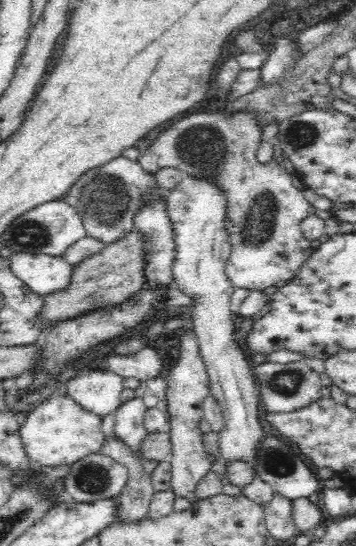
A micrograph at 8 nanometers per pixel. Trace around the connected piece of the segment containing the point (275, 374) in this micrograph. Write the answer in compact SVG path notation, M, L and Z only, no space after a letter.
M303 360L289 362L289 364L277 364L275 362L263 362L253 368L254 379L258 383L260 401L268 412L287 413L292 412L315 402L322 388L321 380L315 379L316 375Z

